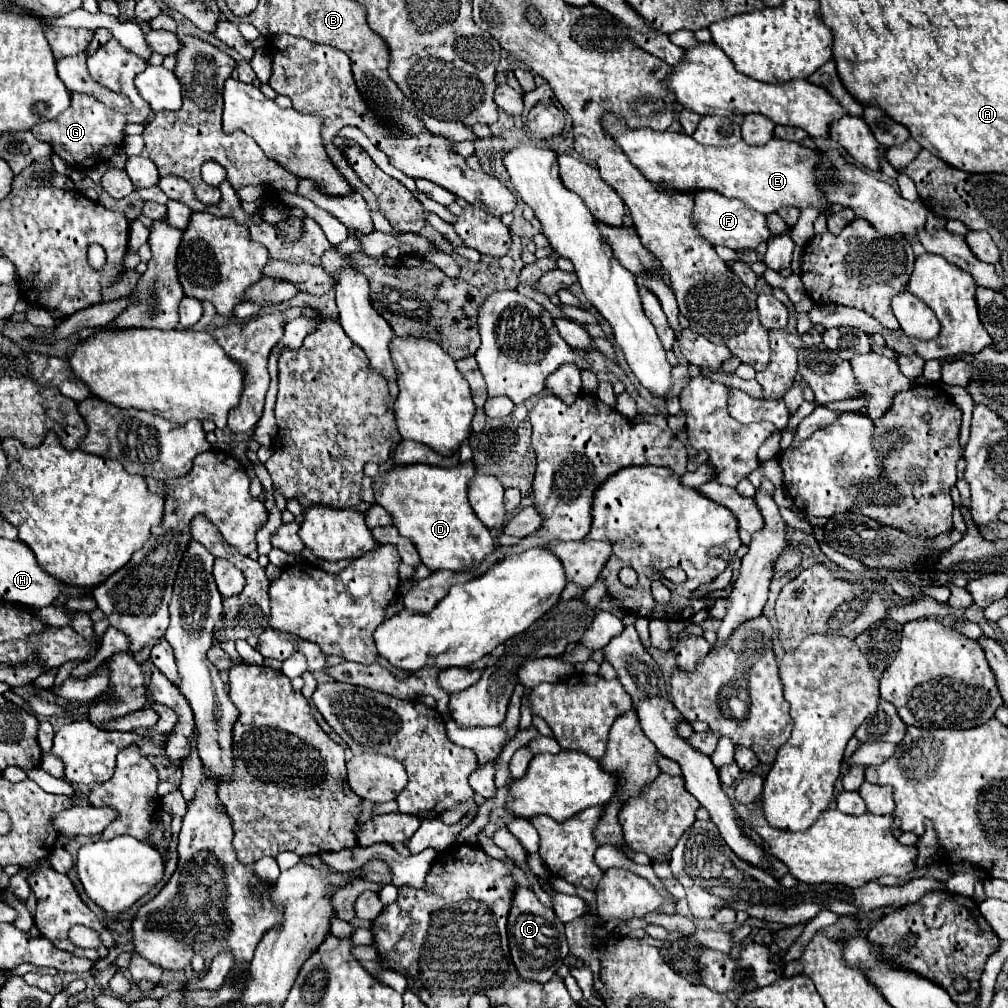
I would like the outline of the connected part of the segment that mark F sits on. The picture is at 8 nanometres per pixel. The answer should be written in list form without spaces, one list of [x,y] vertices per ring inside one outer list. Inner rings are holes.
[[[696,192],[694,194],[694,224],[698,232],[712,244],[712,246],[728,246],[732,250],[754,250],[760,242],[770,238],[770,228],[766,224],[766,216],[754,212],[744,206],[742,200],[726,198],[718,192]]]

